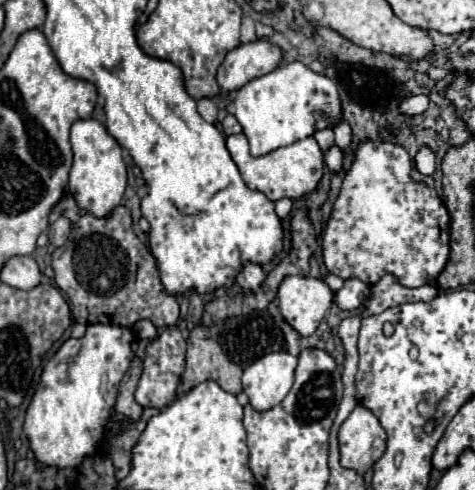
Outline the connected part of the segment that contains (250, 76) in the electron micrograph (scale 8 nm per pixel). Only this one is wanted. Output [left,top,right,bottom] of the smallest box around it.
[216,38,282,94]

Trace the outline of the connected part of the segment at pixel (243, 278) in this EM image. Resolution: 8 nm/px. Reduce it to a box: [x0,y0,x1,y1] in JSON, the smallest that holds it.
[236,264,266,292]

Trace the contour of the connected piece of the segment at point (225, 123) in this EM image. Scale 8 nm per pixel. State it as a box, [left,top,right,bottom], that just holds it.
[222,114,242,136]

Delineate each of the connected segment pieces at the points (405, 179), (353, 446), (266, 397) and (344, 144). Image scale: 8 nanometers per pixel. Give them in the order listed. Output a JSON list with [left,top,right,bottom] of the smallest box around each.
[[324,142,450,288],[340,404,386,474],[242,352,296,412],[334,122,352,154]]

